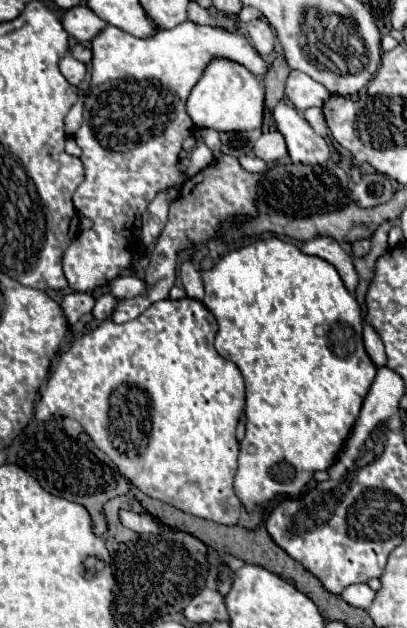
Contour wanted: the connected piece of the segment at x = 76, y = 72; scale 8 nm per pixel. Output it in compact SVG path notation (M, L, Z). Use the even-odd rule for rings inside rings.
M66 54L62 60L60 60L60 72L62 72L62 76L70 82L70 84L80 84L82 82L82 78L84 78L84 74L86 74L86 66L82 64L82 62L78 62L72 54Z

